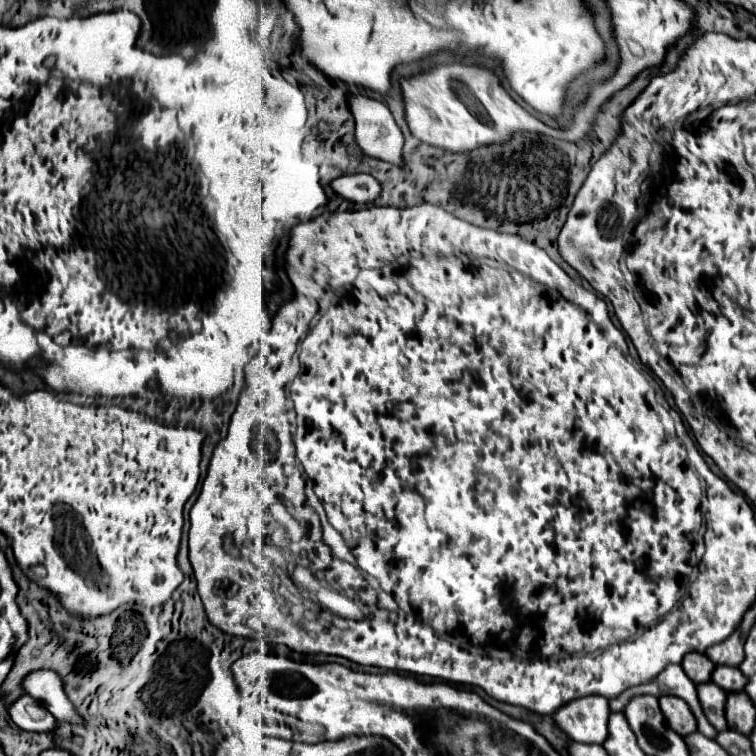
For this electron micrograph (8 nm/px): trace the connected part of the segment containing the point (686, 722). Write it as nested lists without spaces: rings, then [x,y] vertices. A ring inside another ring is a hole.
[[[660,696],[660,708],[662,708],[662,714],[664,714],[668,726],[676,734],[686,736],[696,730],[694,714],[690,712],[688,704],[684,704],[684,700],[680,700],[676,696]]]

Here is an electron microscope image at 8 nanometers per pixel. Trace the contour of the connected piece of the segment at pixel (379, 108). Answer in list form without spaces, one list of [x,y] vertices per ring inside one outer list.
[[[350,92],[346,100],[356,120],[356,142],[364,154],[402,166],[404,136],[386,104],[356,92]]]

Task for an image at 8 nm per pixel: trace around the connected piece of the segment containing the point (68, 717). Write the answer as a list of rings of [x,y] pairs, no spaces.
[[[32,670],[22,680],[22,688],[36,702],[44,704],[44,708],[52,716],[56,716],[56,720],[64,720],[64,722],[72,722],[72,724],[82,722],[82,718],[72,708],[72,702],[66,698],[64,688],[62,688],[62,680],[60,680],[60,676],[56,672]]]

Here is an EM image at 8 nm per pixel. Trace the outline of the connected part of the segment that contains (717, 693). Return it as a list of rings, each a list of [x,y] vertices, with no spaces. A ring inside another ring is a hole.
[[[714,682],[698,684],[698,698],[704,710],[704,716],[716,730],[726,730],[726,718],[724,718],[724,704],[726,704],[726,692],[716,686]]]

